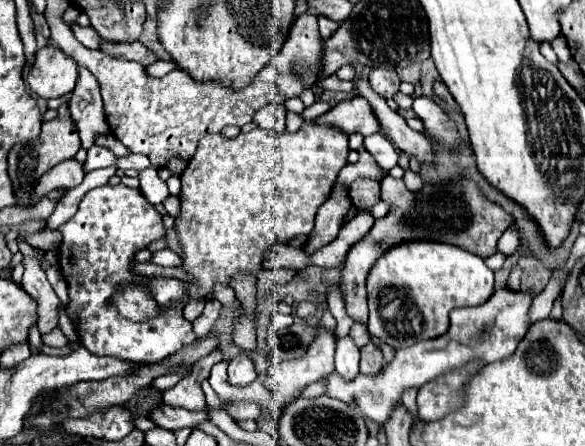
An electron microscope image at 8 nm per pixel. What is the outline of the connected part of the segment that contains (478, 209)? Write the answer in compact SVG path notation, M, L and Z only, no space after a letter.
M464 174L460 178L452 178L446 182L424 182L418 192L406 188L404 180L396 180L386 176L382 182L382 200L390 206L384 218L374 220L370 232L356 242L344 262L342 270L342 290L346 312L360 322L368 322L368 306L366 306L366 276L372 270L372 264L388 250L404 242L412 240L436 240L460 246L468 252L474 252L482 258L488 258L498 252L498 238L512 226L512 216L504 212L496 202L488 200L478 182L472 176Z

